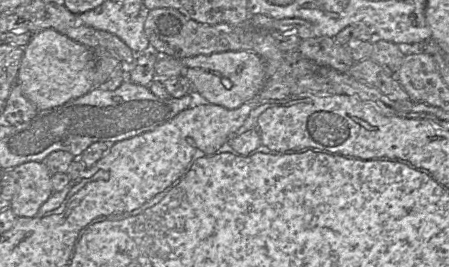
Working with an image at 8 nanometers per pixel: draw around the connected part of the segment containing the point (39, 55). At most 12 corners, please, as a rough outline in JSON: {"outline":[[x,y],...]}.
{"outline":[[48,28],[17,83],[43,111],[94,88],[94,51]]}

